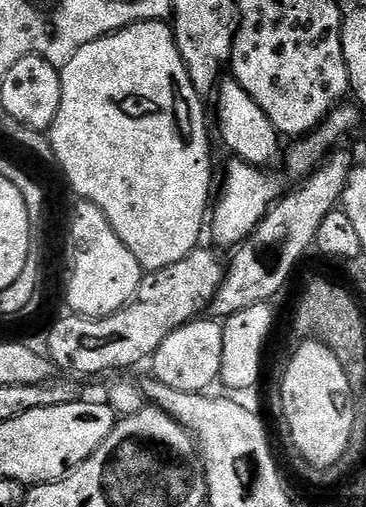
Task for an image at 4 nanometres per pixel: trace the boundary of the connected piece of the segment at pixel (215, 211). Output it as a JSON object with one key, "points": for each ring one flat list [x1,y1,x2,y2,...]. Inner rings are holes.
{"points":[[237,158,229,162,231,164,226,168,226,181,222,184,222,197,219,200,217,197,212,208,212,228,214,224,215,242,213,243,223,244,224,247,233,249,244,243,258,229,259,222,283,195,284,187,282,188,281,182,266,168,246,164]]}

